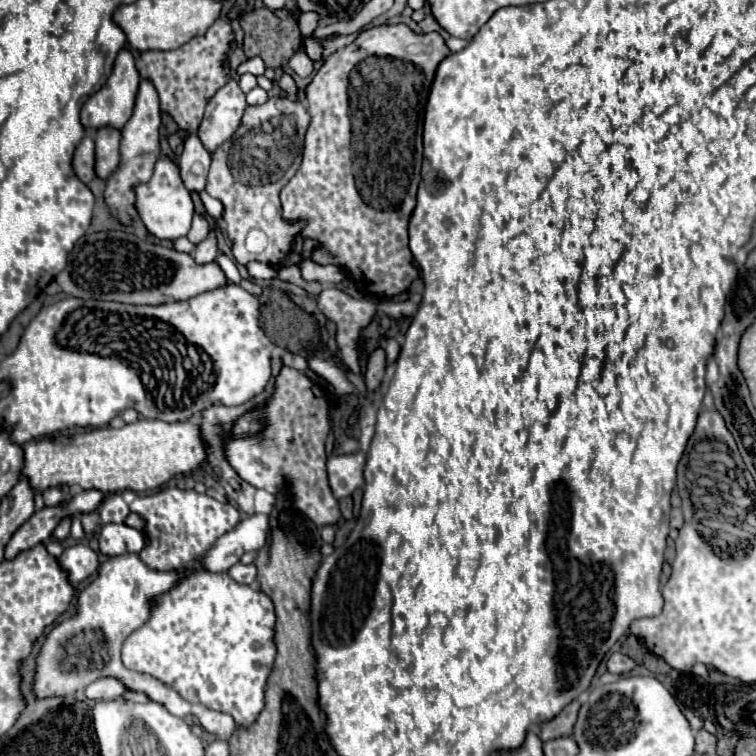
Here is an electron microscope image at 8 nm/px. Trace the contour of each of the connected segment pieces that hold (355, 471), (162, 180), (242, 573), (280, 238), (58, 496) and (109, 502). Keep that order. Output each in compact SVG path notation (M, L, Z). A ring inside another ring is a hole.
M363 451L329 457L327 461L329 485L337 499L351 495L357 487L363 485L363 465L365 465Z
M161 157L155 163L155 171L153 171L151 181L139 185L135 193L137 193L137 201L135 201L137 213L151 235L155 235L161 241L175 241L175 239L189 233L195 209L193 209L191 195L179 177L179 167L173 161Z
M235 563L229 571L227 571L237 583L243 583L243 585L253 585L253 581L255 581L255 573L257 573L257 569L255 569L255 565L251 563L251 565L241 565L241 563Z
M271 97L265 105L247 107L239 129L213 153L205 189L211 197L223 201L225 231L233 243L232 253L237 263L261 261L279 265L289 253L293 237L301 231L301 223L285 223L281 219L279 191L299 169L307 123L309 113L298 100ZM267 203L269 217L263 215Z
M59 487L47 489L47 491L43 493L43 501L45 501L45 505L47 505L47 507L55 507L55 505L59 505L59 503L61 503L61 499L63 499L63 493L61 493L61 489L59 489Z
M115 493L103 501L99 515L101 515L103 523L123 523L125 517L129 515L129 505L123 501L121 495Z

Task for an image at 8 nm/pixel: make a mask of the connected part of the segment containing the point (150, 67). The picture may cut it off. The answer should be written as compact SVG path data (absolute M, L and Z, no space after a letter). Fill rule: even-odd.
M219 17L205 35L193 37L179 49L145 51L137 57L137 71L141 79L147 79L155 85L161 101L161 111L171 115L183 131L195 133L199 129L209 99L215 95L217 89L221 89L233 77L229 65L233 41L235 41L235 33L229 21Z

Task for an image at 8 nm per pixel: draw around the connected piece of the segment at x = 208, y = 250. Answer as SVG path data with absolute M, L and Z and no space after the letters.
M213 231L209 233L209 237L207 237L205 241L201 241L201 243L195 247L195 251L191 253L191 257L193 257L199 265L205 265L205 263L215 261L215 257L217 257L217 237L215 237Z

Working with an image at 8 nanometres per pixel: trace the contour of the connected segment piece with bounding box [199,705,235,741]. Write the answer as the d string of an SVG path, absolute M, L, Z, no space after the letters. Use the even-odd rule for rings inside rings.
M205 705L201 707L201 717L199 719L201 719L201 725L203 725L205 731L215 733L219 739L225 739L225 741L229 739L229 735L235 729L235 721L229 715L219 713L219 711L211 711Z

